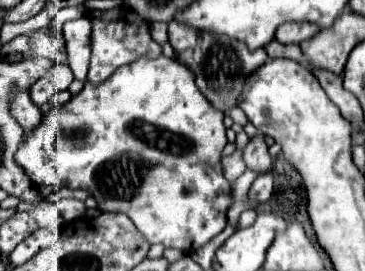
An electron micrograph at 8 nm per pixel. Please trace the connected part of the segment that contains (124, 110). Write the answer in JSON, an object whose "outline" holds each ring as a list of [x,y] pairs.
{"outline":[[[158,55],[156,59],[140,57],[138,61],[116,69],[112,73],[112,77],[108,77],[106,81],[102,81],[98,85],[86,81],[84,89],[78,95],[74,95],[66,105],[54,107],[48,115],[44,115],[42,123],[24,135],[24,145],[16,153],[16,161],[20,167],[26,169],[26,173],[30,175],[30,179],[36,185],[52,185],[54,189],[64,187],[64,185],[70,189],[88,189],[88,193],[96,199],[100,211],[124,213],[126,217],[130,217],[130,221],[146,237],[146,241],[150,245],[162,243],[164,247],[174,247],[184,253],[192,253],[192,251],[200,249],[202,245],[206,245],[220,231],[224,231],[226,213],[234,203],[234,197],[232,197],[234,183],[228,181],[222,173],[222,151],[228,143],[222,119],[224,119],[224,113],[218,111],[214,105],[210,105],[210,101],[198,91],[198,87],[194,83],[194,73],[190,73],[190,69],[186,69],[186,65],[176,61],[176,57],[166,57],[166,55]]]}

